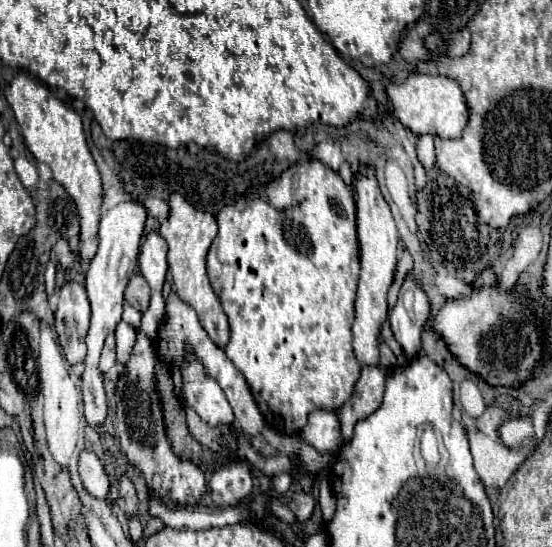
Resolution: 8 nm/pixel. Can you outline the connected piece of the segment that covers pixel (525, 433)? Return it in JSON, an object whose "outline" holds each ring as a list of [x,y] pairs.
{"outline":[[[516,416],[506,420],[498,428],[498,436],[510,450],[520,450],[524,440],[532,440],[534,436],[532,416]]]}

